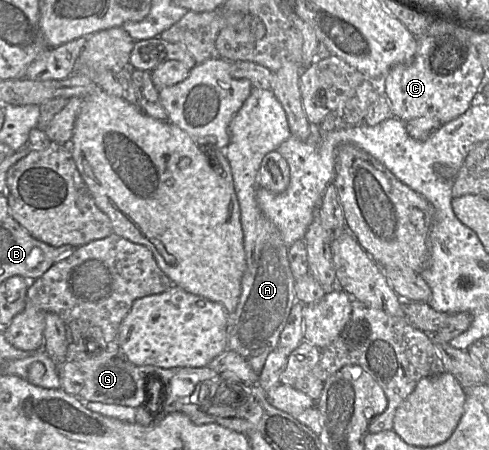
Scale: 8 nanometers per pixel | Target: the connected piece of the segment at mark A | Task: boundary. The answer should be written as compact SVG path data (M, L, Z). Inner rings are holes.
M253 87L242 108L233 117L229 125L230 141L224 149L233 176L234 189L238 198L241 225L244 236L244 251L246 269L241 282L241 295L236 310L229 314L228 348L241 355L251 366L253 371L260 375L268 355L279 347L280 334L283 331L290 311L297 299L295 283L288 260L289 247L284 242L278 228L263 214L259 208L256 193L258 186L258 172L263 158L277 148L291 136L286 113L271 90Z

